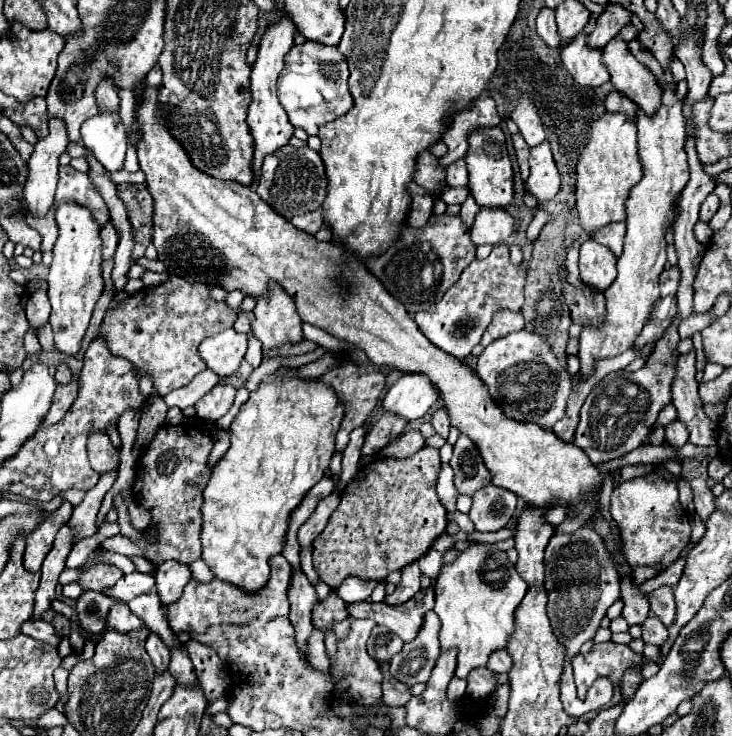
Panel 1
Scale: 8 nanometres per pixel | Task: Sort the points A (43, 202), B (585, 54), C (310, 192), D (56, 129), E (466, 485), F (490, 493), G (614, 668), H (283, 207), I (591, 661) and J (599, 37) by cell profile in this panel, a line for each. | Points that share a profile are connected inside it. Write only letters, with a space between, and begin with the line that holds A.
A D
B
C H
E
F
G I
J

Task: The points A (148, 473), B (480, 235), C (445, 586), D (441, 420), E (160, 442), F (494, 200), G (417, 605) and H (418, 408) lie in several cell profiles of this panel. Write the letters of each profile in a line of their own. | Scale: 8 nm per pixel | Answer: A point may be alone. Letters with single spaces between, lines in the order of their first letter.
A E
B
C
D
F
G
H

